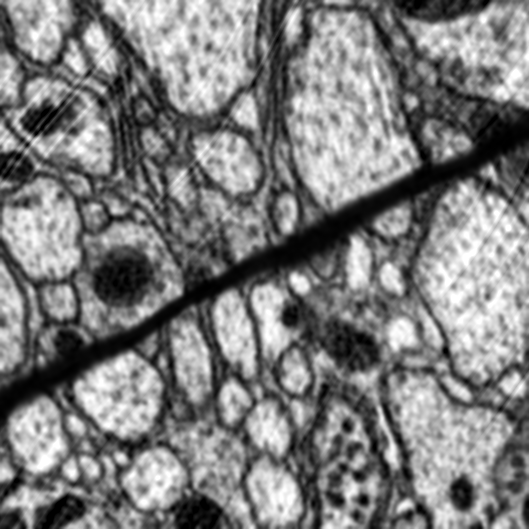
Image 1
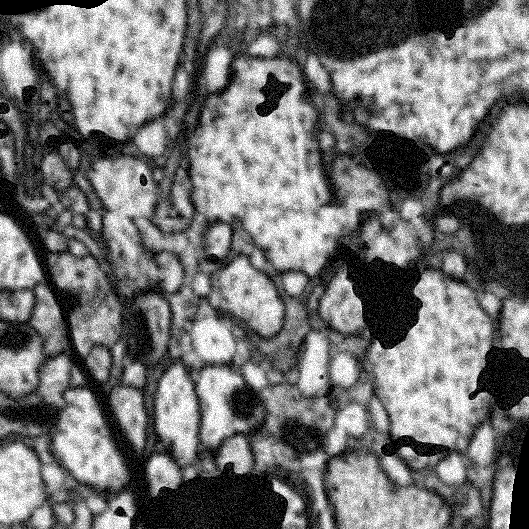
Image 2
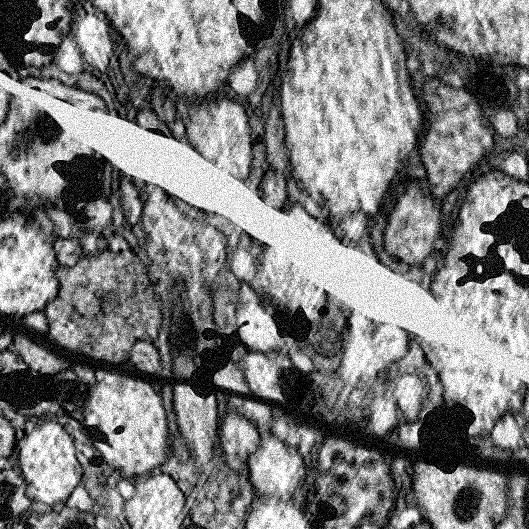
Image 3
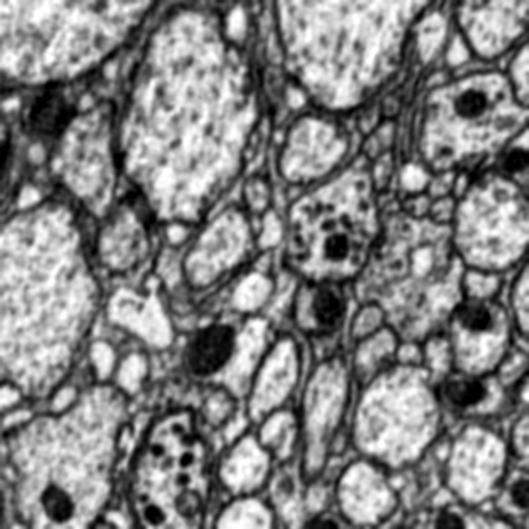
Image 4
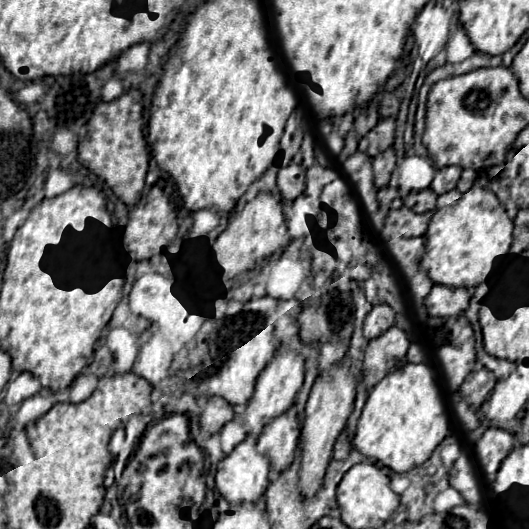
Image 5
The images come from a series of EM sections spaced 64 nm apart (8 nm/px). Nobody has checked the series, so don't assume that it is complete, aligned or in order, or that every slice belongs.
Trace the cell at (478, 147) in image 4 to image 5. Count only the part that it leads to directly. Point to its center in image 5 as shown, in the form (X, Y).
(472, 118)

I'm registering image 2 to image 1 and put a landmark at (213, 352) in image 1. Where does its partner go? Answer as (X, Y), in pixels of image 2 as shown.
(148, 421)

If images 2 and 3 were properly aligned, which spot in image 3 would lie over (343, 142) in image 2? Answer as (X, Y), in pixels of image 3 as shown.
(428, 62)

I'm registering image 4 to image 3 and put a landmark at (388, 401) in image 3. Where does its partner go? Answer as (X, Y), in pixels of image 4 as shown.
(124, 362)

